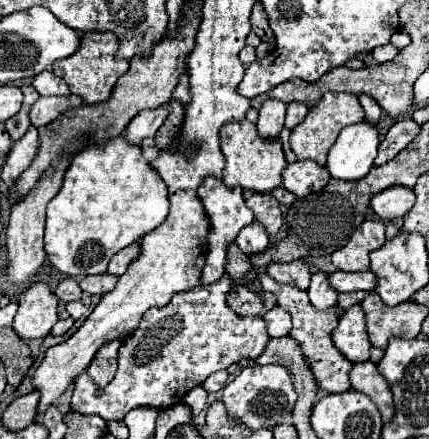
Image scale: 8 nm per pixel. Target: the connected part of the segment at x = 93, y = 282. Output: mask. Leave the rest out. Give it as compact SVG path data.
M98 274L98 276L88 276L80 282L80 288L92 296L102 296L110 292L116 286L116 276L112 274Z

